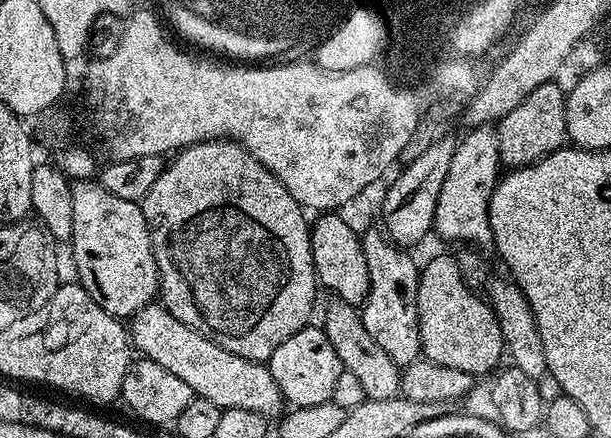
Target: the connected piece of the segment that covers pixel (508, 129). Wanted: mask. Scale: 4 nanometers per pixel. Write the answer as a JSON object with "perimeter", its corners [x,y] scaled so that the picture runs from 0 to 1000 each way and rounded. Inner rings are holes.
{"perimeter":[[[912,185],[884,192],[884,201],[877,201],[856,233],[845,237],[845,247],[831,256],[831,265],[815,272],[812,281],[815,356],[823,381],[867,379],[928,331],[928,208],[918,205],[913,194]]]}

